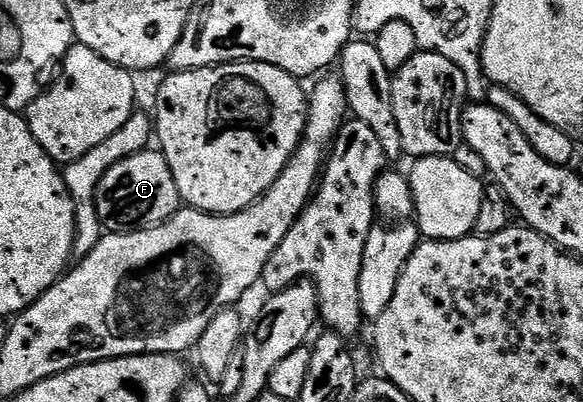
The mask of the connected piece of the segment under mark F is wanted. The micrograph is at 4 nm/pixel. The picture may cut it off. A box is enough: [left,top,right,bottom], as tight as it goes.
[96,149,183,235]

